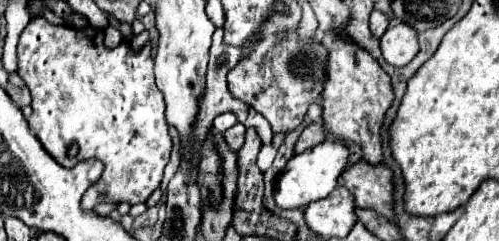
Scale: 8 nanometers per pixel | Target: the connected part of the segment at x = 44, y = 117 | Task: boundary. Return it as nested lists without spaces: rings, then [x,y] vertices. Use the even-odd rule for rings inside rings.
[[[35,17],[23,29],[17,45],[17,75],[25,81],[33,99],[31,133],[47,153],[53,151],[59,165],[75,165],[89,157],[97,157],[105,165],[93,193],[85,193],[81,199],[85,211],[101,203],[145,203],[159,189],[173,149],[163,115],[165,103],[153,77],[151,43],[139,51],[127,41],[109,49],[103,39],[103,29],[91,25],[77,29]],[[109,113],[115,113],[115,117],[109,117]],[[71,143],[79,145],[75,157],[67,155]]]

